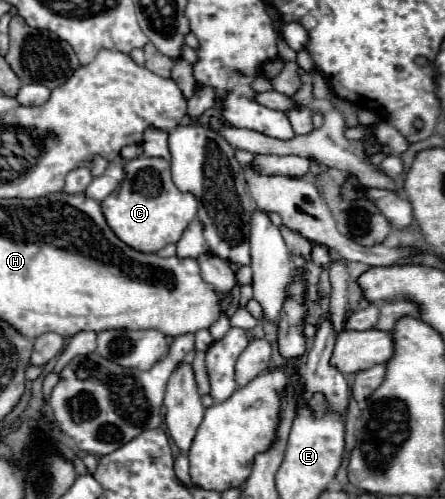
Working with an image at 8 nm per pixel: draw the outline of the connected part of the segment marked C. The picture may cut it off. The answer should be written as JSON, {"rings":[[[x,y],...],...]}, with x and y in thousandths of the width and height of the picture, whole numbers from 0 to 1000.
{"rings":[[[303,315],[281,327],[281,359],[272,379],[249,387],[231,407],[231,431],[245,455],[290,495],[308,503],[357,503],[375,487],[398,487],[416,455],[443,435],[443,399],[411,387],[384,363],[384,327],[362,315]]]}

